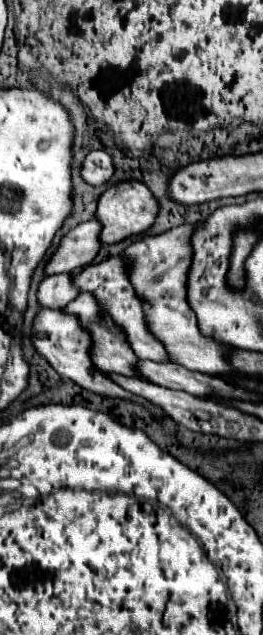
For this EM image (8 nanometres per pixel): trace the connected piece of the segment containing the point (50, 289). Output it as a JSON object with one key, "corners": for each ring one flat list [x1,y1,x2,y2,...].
{"corners":[[49,275,39,283,37,301,47,309,63,309,77,297,77,289,71,283,71,275]]}

